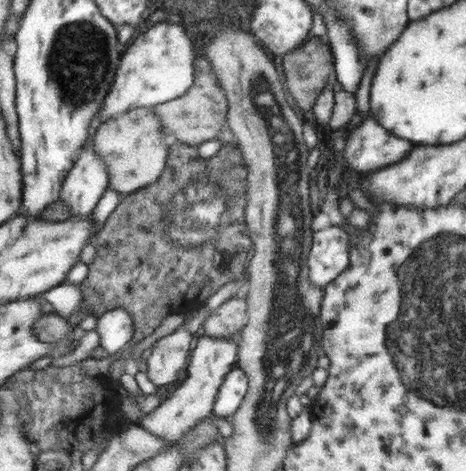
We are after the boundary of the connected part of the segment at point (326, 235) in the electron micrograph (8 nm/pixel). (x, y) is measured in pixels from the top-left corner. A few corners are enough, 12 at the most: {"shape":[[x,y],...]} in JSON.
{"shape":[[350,234],[313,236],[311,281],[325,289],[350,263]]}

